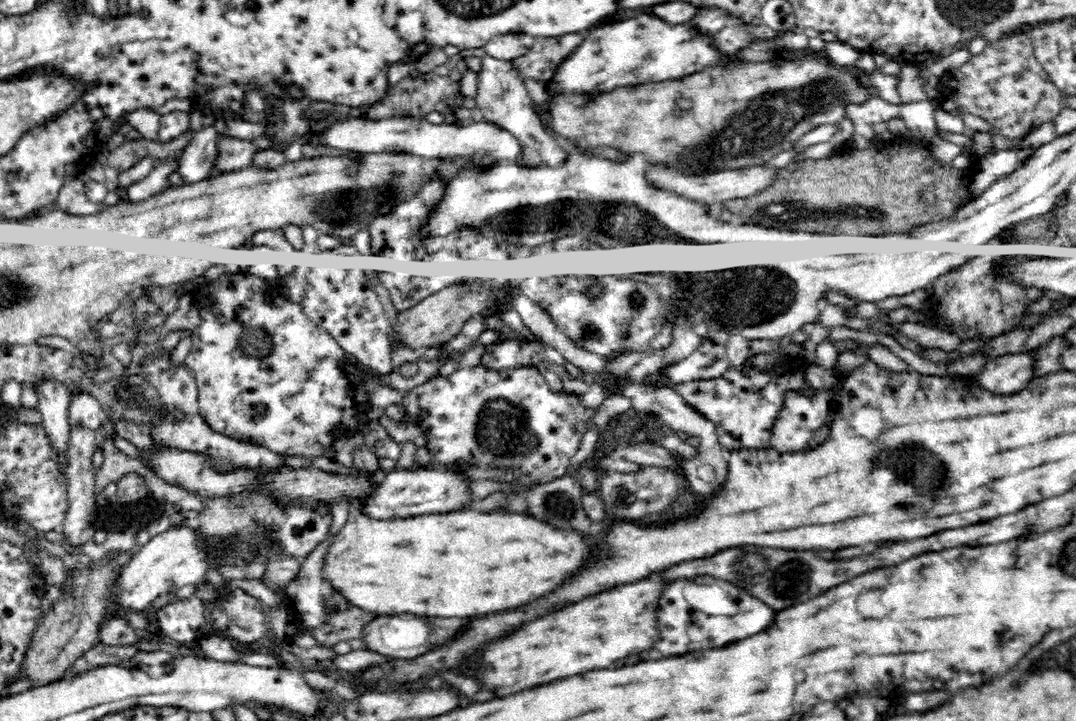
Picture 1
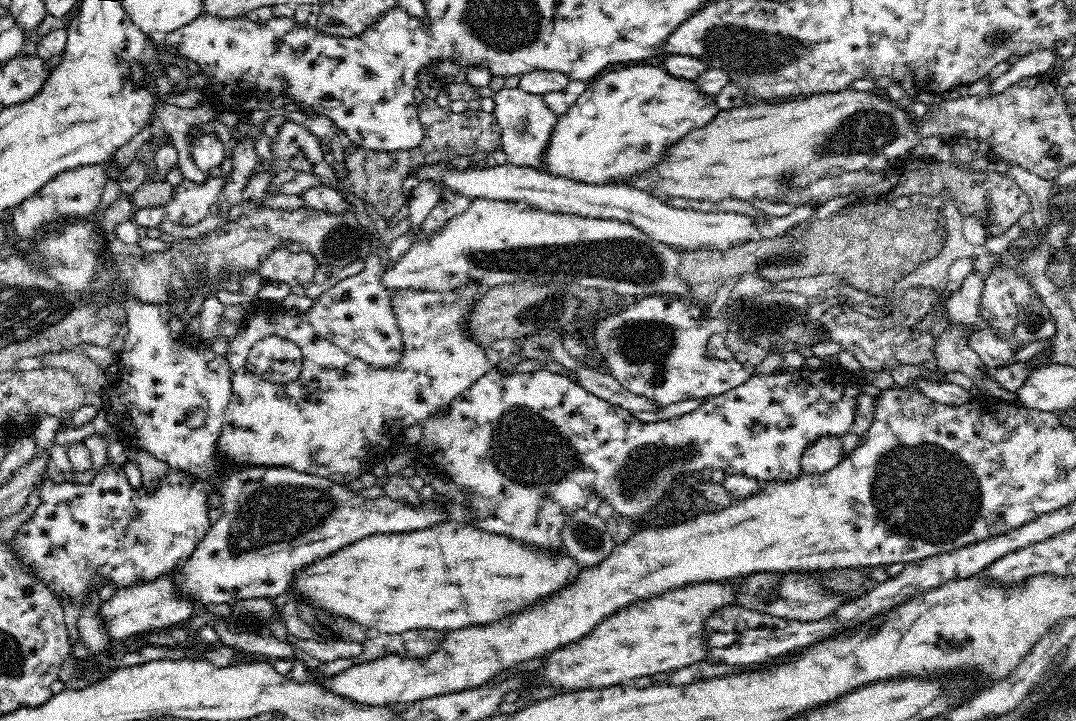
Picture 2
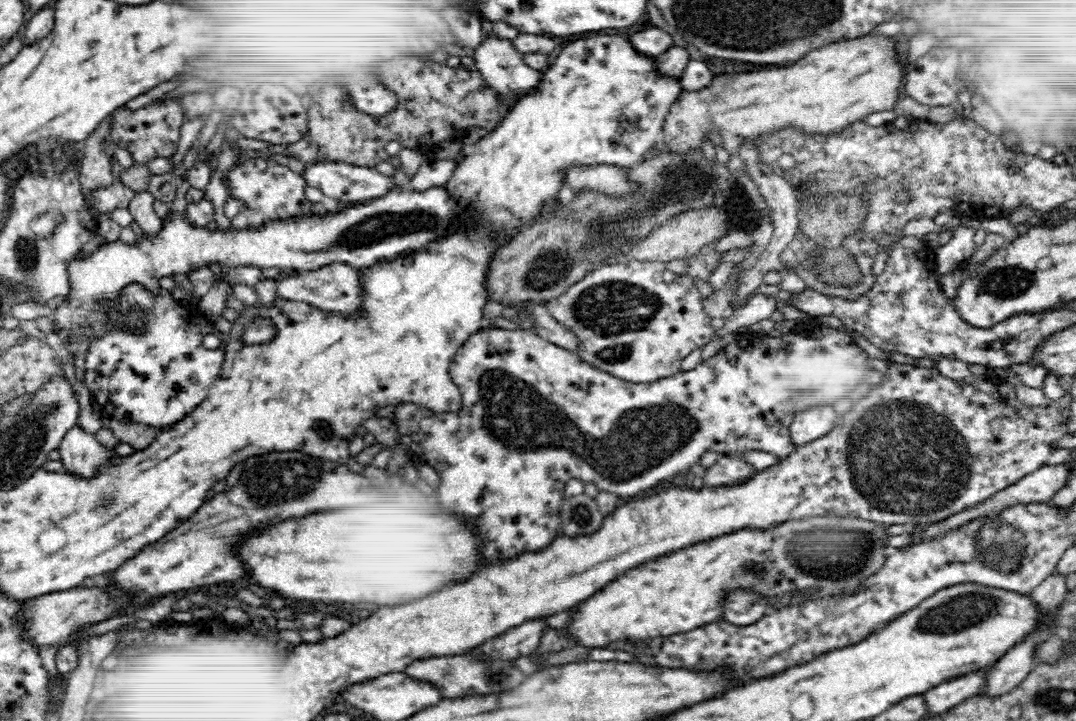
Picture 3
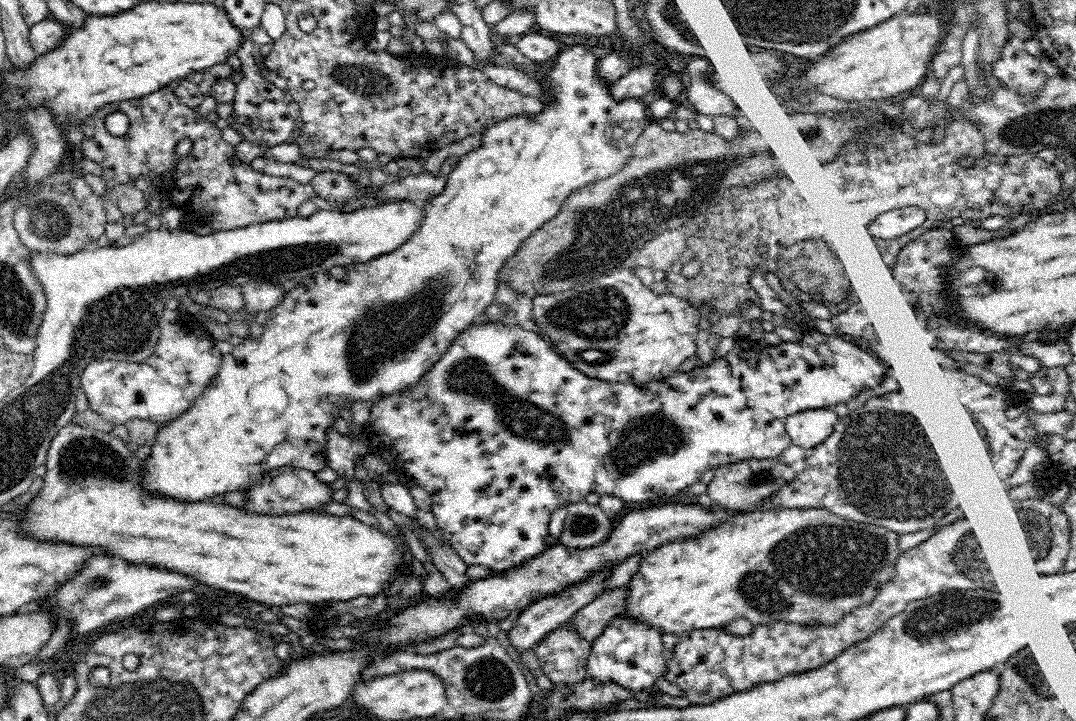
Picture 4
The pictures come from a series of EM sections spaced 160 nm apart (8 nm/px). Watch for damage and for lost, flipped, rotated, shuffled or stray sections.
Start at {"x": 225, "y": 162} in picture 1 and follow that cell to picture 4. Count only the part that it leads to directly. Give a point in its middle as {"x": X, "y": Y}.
{"x": 350, "y": 99}

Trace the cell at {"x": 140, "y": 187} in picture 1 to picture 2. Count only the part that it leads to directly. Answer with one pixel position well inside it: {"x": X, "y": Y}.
{"x": 191, "y": 204}

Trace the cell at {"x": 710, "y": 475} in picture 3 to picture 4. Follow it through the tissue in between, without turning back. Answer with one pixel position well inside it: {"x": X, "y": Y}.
{"x": 736, "y": 486}

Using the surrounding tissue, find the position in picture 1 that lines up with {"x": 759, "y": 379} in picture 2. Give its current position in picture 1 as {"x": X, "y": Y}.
{"x": 740, "y": 358}

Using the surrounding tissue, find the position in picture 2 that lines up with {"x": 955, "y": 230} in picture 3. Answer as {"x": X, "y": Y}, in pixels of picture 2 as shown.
{"x": 975, "y": 265}

